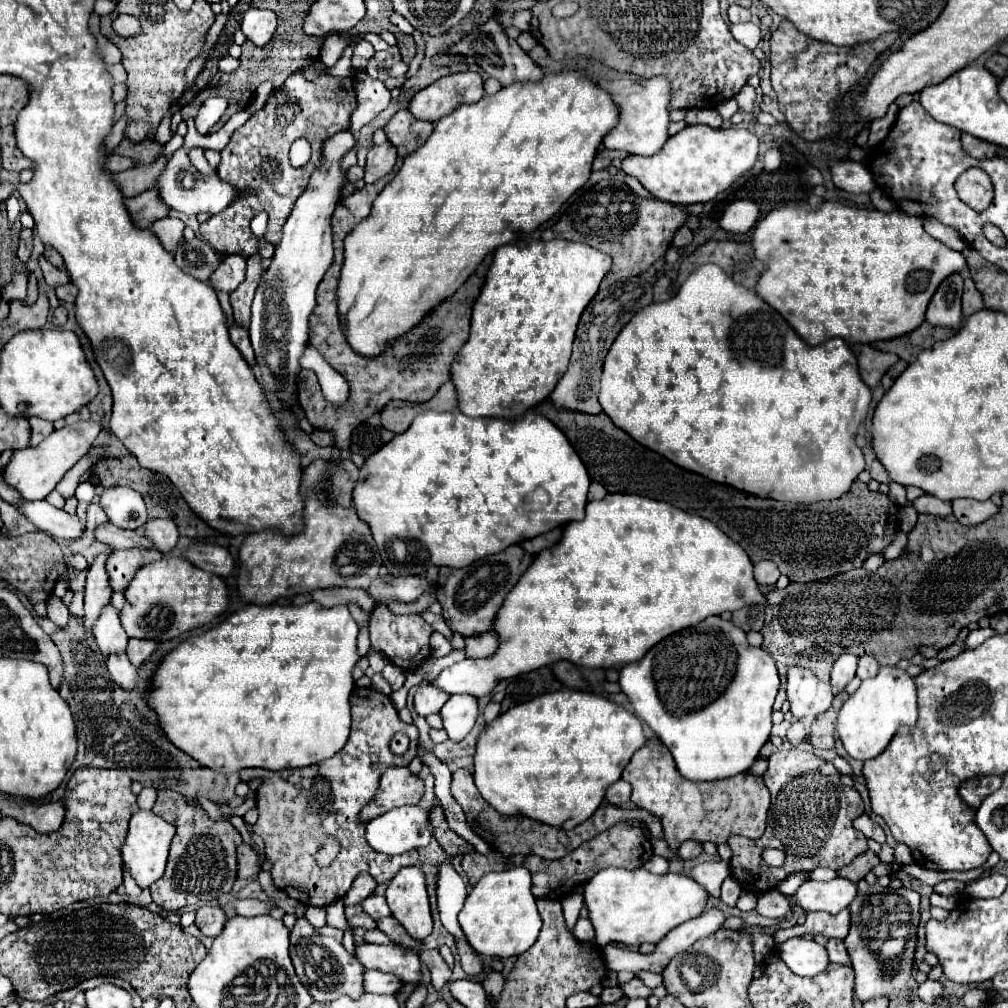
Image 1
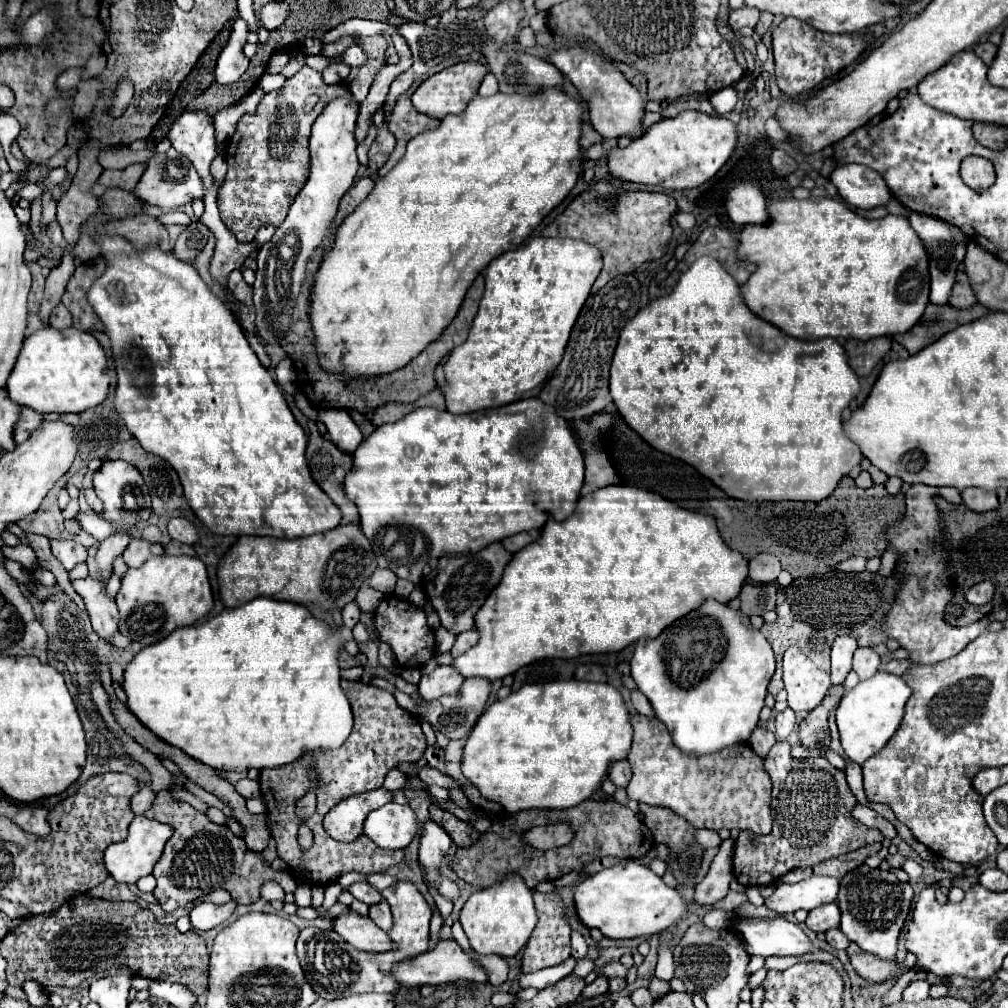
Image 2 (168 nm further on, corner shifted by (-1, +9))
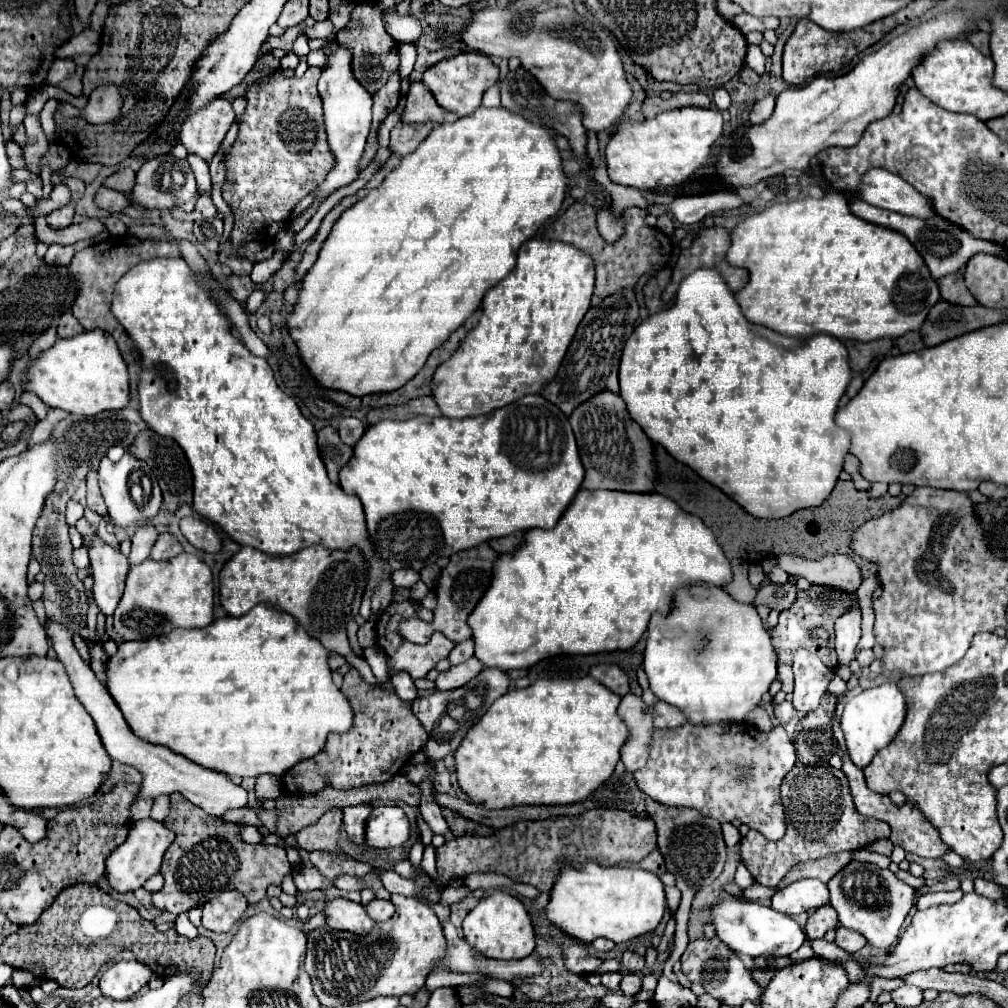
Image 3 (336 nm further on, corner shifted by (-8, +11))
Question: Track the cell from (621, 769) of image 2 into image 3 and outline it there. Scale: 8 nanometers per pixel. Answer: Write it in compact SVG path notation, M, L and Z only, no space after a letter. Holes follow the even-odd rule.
M626 694L620 702L618 714L626 722L630 734L622 748L622 762L626 764L626 772L636 772L648 760L648 750L650 750L648 746L654 734L654 724L652 724L654 706L644 704L640 696Z

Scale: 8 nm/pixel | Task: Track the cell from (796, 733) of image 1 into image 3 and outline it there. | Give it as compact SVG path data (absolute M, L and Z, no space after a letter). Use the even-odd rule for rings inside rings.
M772 700L772 706L774 706L774 718L780 724L786 724L794 714L794 708L792 708L792 704L788 700L784 700L784 702L774 702Z

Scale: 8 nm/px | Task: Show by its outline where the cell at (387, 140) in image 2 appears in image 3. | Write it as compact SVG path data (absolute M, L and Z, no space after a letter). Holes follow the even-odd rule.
M398 122L390 132L390 150L402 158L412 154L418 148L418 144L434 130L434 126L436 122L426 122L426 124Z

